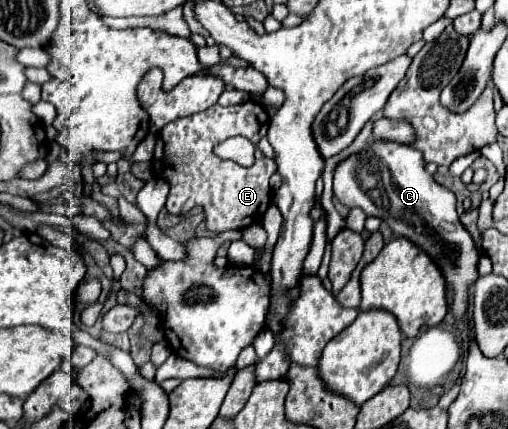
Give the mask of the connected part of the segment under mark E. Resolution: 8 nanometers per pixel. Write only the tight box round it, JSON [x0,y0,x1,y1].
[152,100,276,234]

